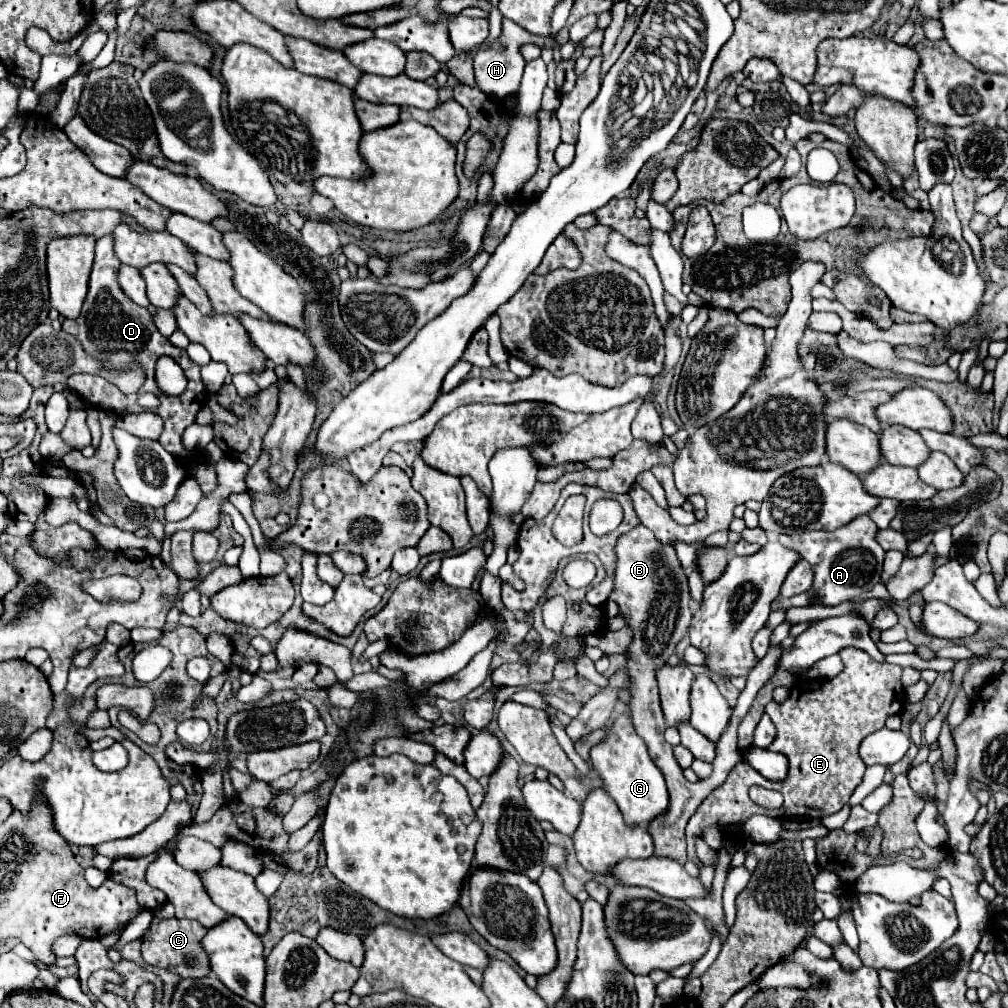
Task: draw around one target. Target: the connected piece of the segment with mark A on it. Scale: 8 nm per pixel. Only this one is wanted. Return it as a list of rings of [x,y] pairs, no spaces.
[[[860,515],[836,531],[796,531],[792,535],[778,535],[778,543],[798,551],[802,559],[812,563],[812,589],[816,591],[814,603],[838,605],[842,601],[850,601],[862,593],[872,591],[872,587],[880,581],[884,549],[876,541],[876,533],[878,527],[874,525],[874,521],[868,515]]]

